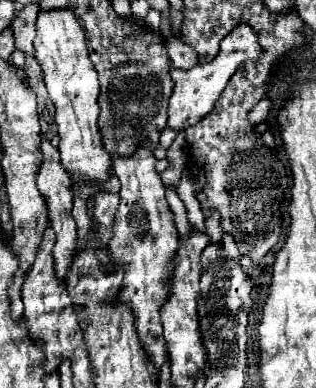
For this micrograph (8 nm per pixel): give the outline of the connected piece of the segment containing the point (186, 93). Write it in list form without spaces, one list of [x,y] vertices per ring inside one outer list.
[[[239,23],[223,41],[219,53],[209,61],[209,63],[197,63],[193,69],[183,71],[171,67],[171,77],[173,77],[173,93],[169,99],[169,127],[175,131],[187,129],[195,125],[203,115],[207,115],[213,109],[213,103],[219,99],[221,91],[225,89],[229,77],[237,71],[239,65],[245,61],[255,61],[263,53],[263,47],[259,45],[259,35],[253,31],[249,23]]]

